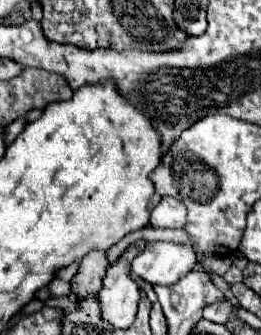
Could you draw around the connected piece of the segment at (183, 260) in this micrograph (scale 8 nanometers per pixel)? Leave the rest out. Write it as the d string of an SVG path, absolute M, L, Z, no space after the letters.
M157 241L157 243L147 243L143 253L131 261L131 271L149 285L171 285L177 279L181 279L181 275L191 271L193 265L195 265L195 253L189 247Z

